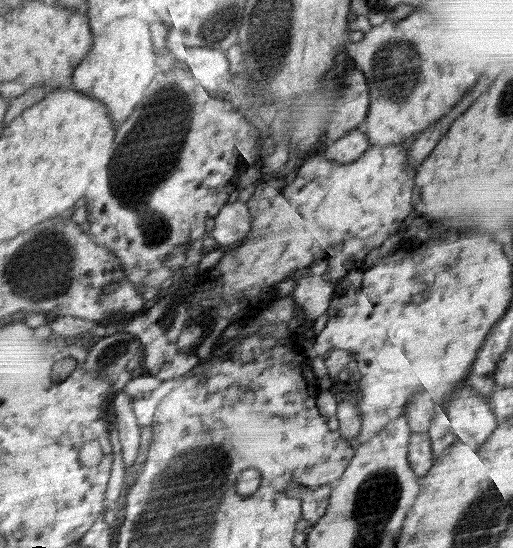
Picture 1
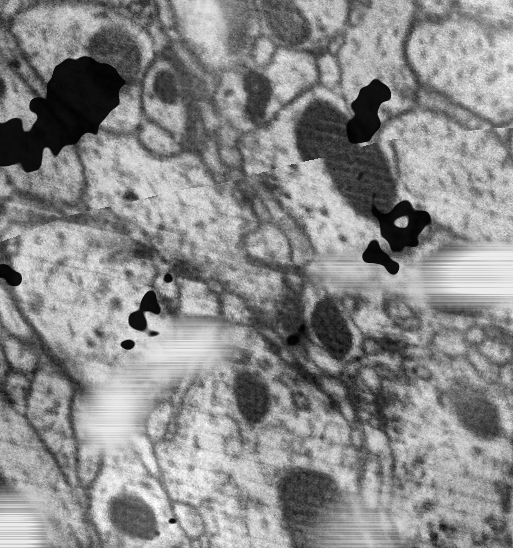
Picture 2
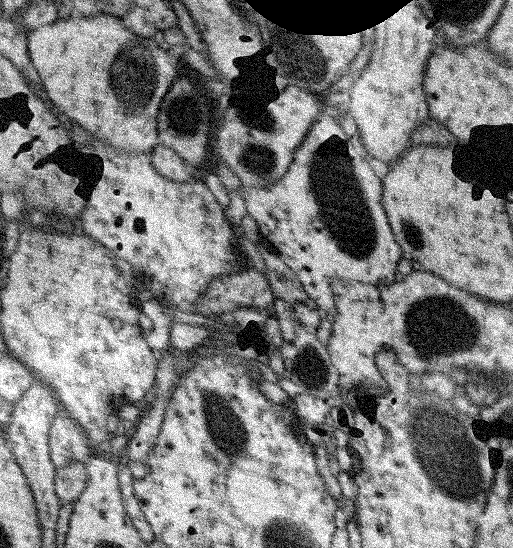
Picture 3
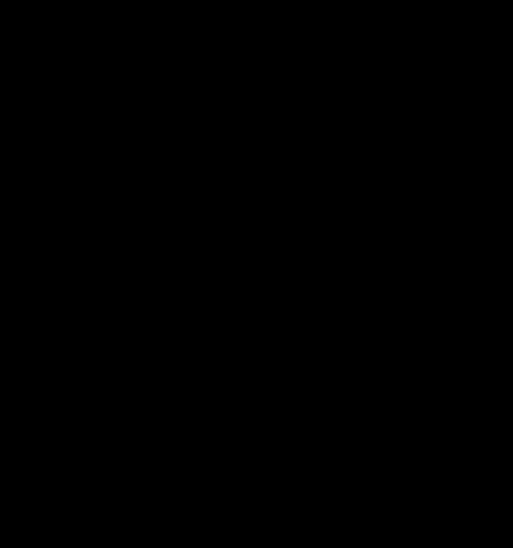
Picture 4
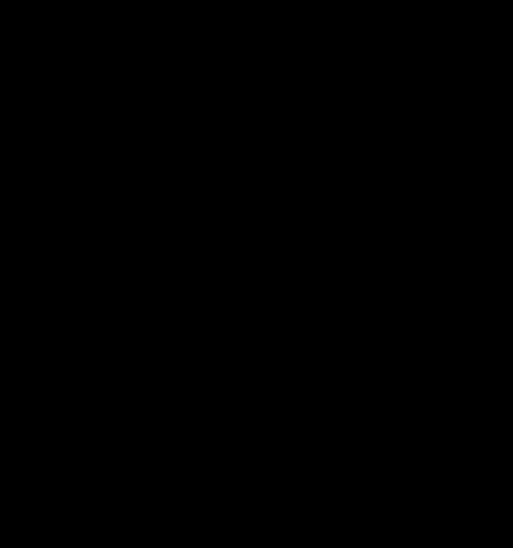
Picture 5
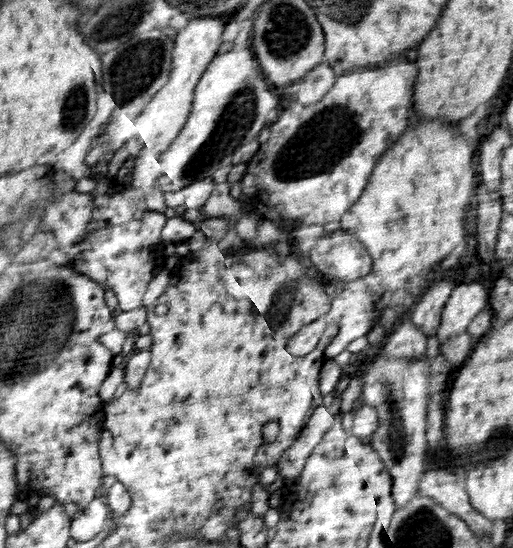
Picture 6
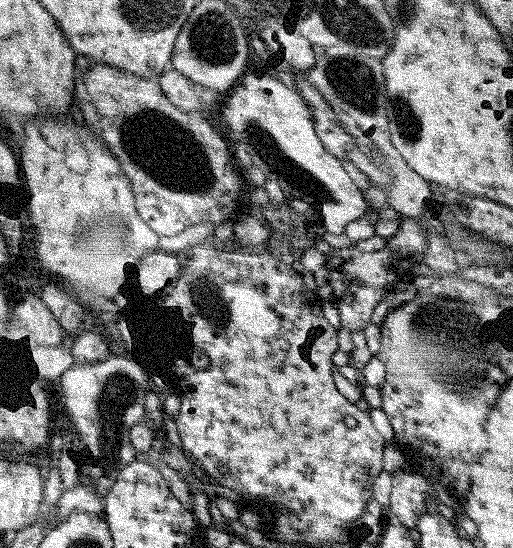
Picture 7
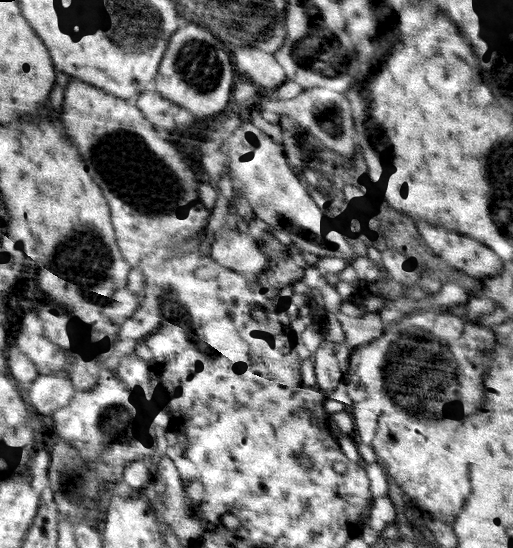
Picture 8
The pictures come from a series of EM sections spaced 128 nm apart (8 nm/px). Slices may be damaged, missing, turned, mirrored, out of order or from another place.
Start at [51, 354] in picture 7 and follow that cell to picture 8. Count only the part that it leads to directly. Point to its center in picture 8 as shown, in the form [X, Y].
[50, 392]

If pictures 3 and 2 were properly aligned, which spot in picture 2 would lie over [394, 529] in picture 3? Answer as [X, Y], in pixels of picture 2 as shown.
[419, 478]

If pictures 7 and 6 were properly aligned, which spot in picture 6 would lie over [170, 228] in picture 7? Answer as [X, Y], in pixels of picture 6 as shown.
[325, 210]

